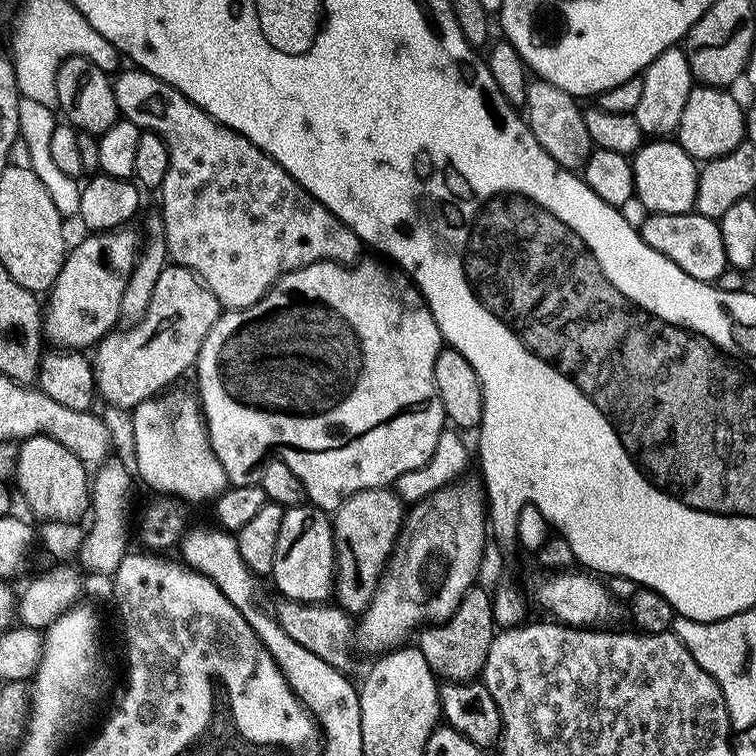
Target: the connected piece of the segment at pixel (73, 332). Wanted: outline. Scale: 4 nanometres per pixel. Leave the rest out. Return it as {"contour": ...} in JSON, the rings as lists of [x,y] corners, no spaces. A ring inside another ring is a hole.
{"contour":[[[132,226],[85,236],[85,240],[67,249],[64,265],[42,312],[43,339],[57,349],[91,349],[117,327],[116,320],[121,319],[122,294],[142,247],[141,237],[136,237]]]}

